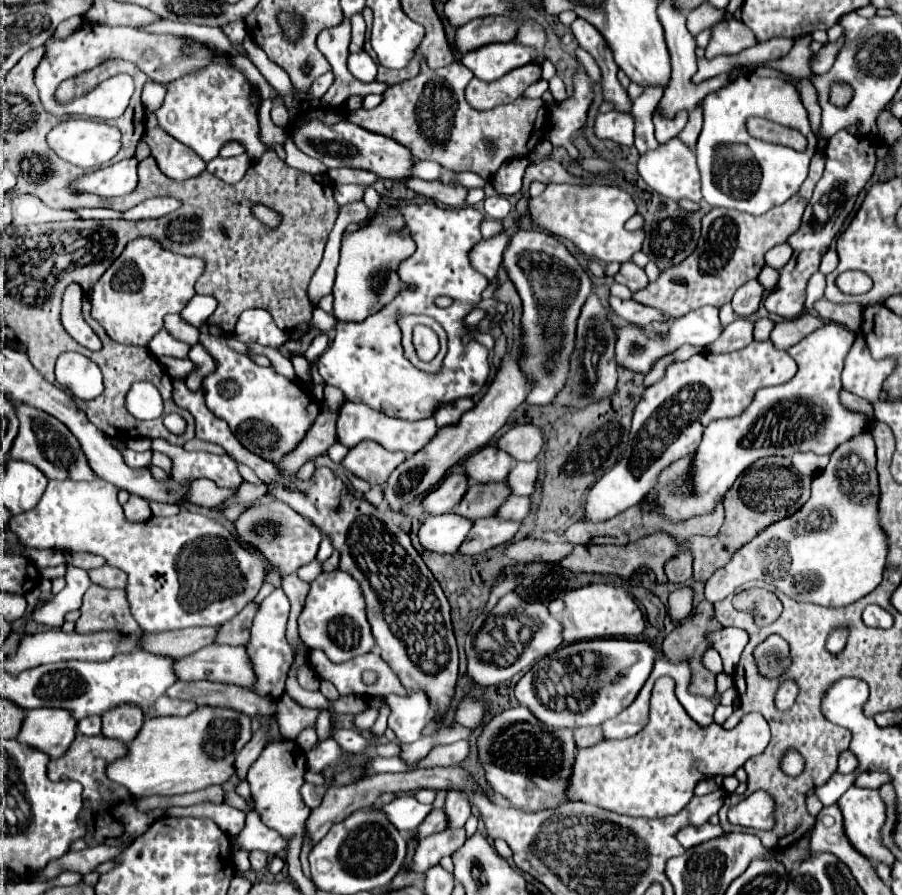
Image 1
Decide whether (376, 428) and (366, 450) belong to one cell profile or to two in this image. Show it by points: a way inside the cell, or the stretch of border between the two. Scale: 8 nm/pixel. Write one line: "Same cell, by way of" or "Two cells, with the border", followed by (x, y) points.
Two cells, with the border (349, 449), (358, 445), (361, 441), (373, 440), (389, 451), (402, 451), (407, 455)

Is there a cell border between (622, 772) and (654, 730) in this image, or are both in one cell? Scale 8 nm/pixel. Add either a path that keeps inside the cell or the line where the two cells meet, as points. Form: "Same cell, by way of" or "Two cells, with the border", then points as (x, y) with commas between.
Same cell, by way of (640, 771), (644, 750)

